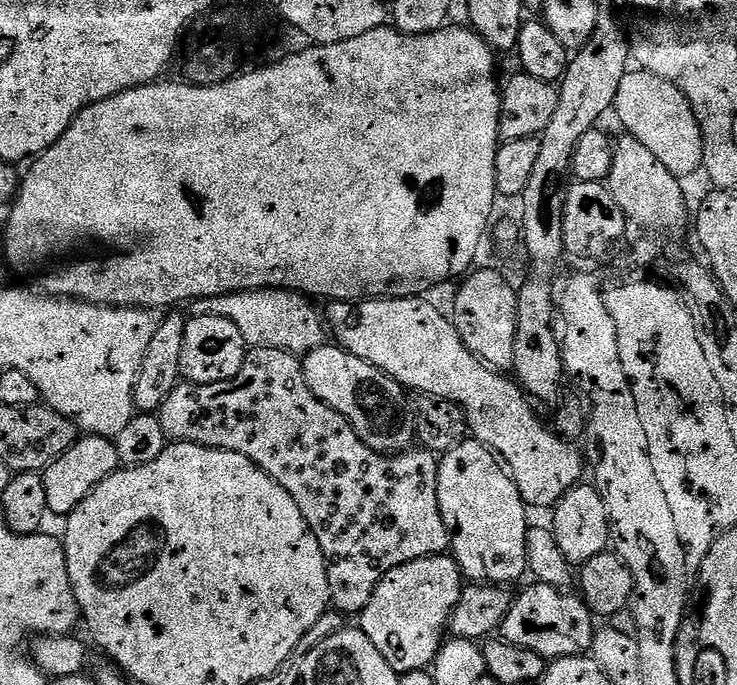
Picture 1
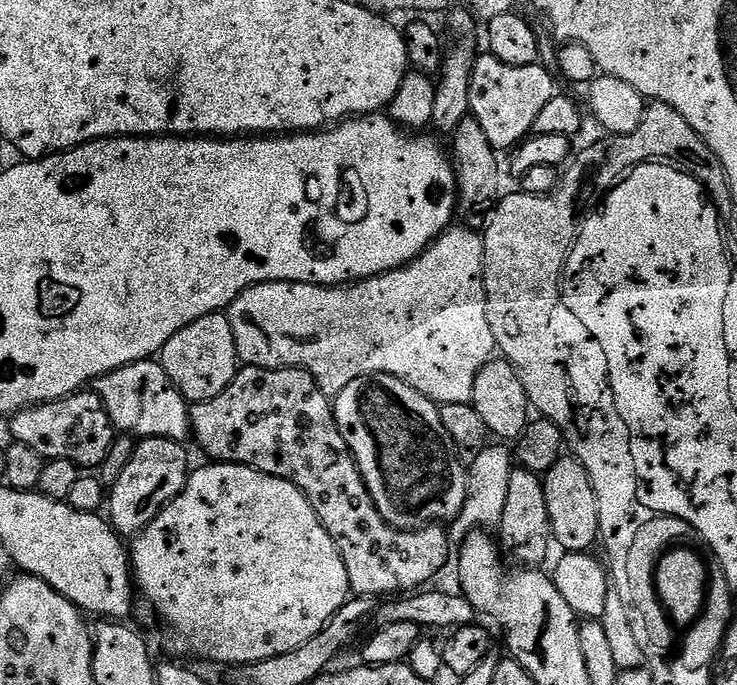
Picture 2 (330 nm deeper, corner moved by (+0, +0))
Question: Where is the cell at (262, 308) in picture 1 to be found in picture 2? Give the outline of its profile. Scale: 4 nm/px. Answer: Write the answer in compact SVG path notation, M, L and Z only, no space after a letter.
M450 226L442 233L437 240L432 242L427 250L422 253L419 258L412 260L404 268L399 268L393 272L387 272L381 276L371 276L369 280L361 280L351 286L337 286L335 288L323 288L321 284L303 284L302 282L266 282L265 284L255 284L253 288L246 289L241 296L229 304L226 309L226 315L230 326L234 330L234 342L236 343L236 355L239 363L244 366L254 368L301 368L306 370L314 378L314 382L318 382L318 386L323 390L328 397L334 398L342 390L346 390L346 386L350 386L350 382L354 382L354 378L362 378L363 376L373 376L374 374L390 374L394 378L398 378L402 382L406 382L406 386L410 386L414 390L418 390L418 394L422 394L428 400L433 400L435 404L471 404L472 395L474 394L474 378L478 378L478 374L482 370L482 366L486 366L497 355L496 339L494 338L494 330L490 330L490 318L486 310L486 290L484 289L484 238L477 229L467 226Z

